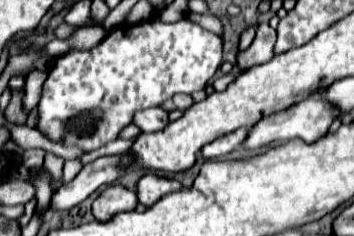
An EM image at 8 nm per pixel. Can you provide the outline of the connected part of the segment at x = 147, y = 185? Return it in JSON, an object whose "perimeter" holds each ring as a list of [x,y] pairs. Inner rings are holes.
{"perimeter":[[[149,173],[149,175],[143,175],[139,179],[137,195],[139,195],[139,203],[143,203],[145,207],[151,207],[161,197],[165,197],[169,193],[175,193],[175,191],[181,191],[181,189],[183,189],[183,185],[179,181],[163,179],[163,177],[157,177],[157,175]]]}

